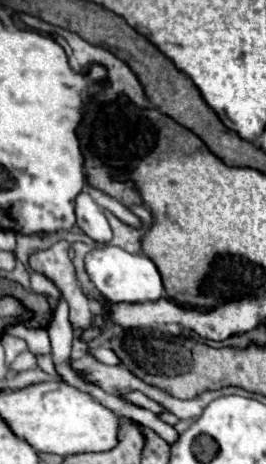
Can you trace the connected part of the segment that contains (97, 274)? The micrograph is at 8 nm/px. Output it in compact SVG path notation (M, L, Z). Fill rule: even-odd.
M105 245L101 249L93 249L85 257L85 267L87 267L91 281L99 289L99 293L103 293L113 303L117 301L123 301L123 303L159 301L165 295L161 273L147 255L135 255L135 253L127 253L113 245Z

